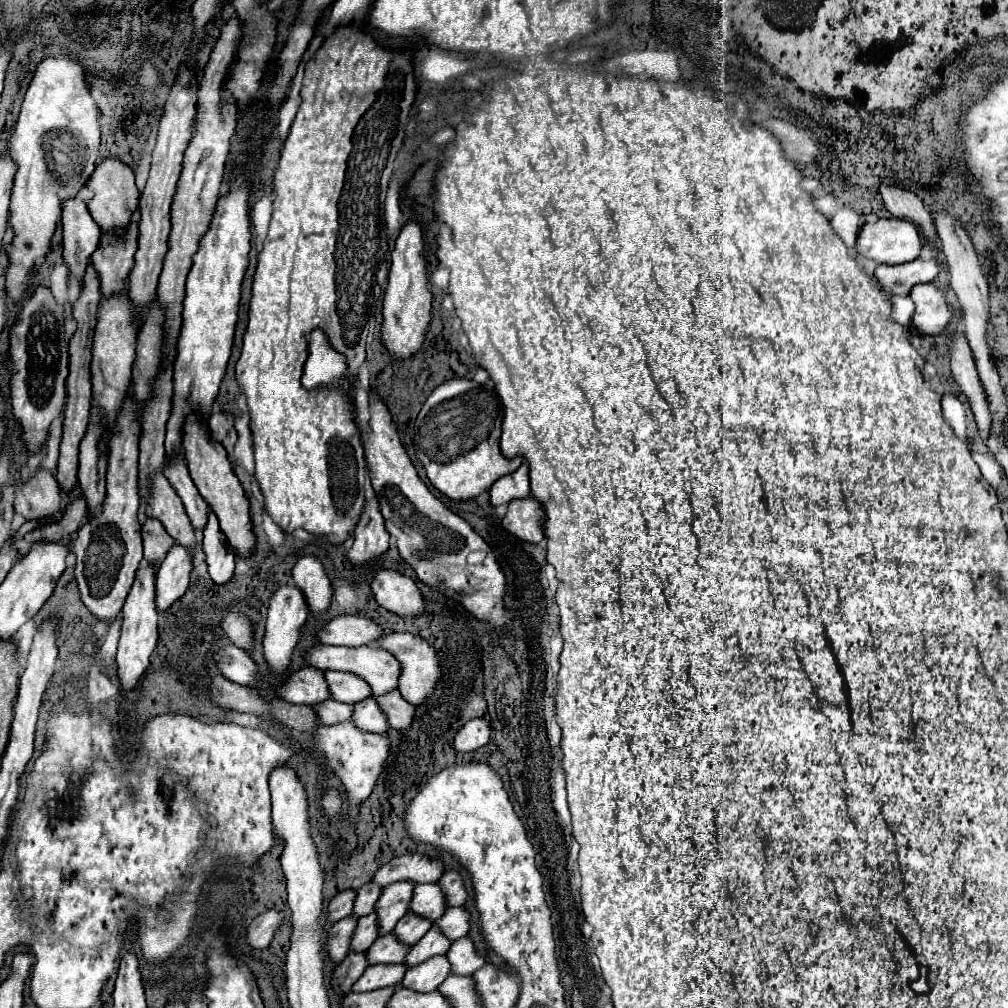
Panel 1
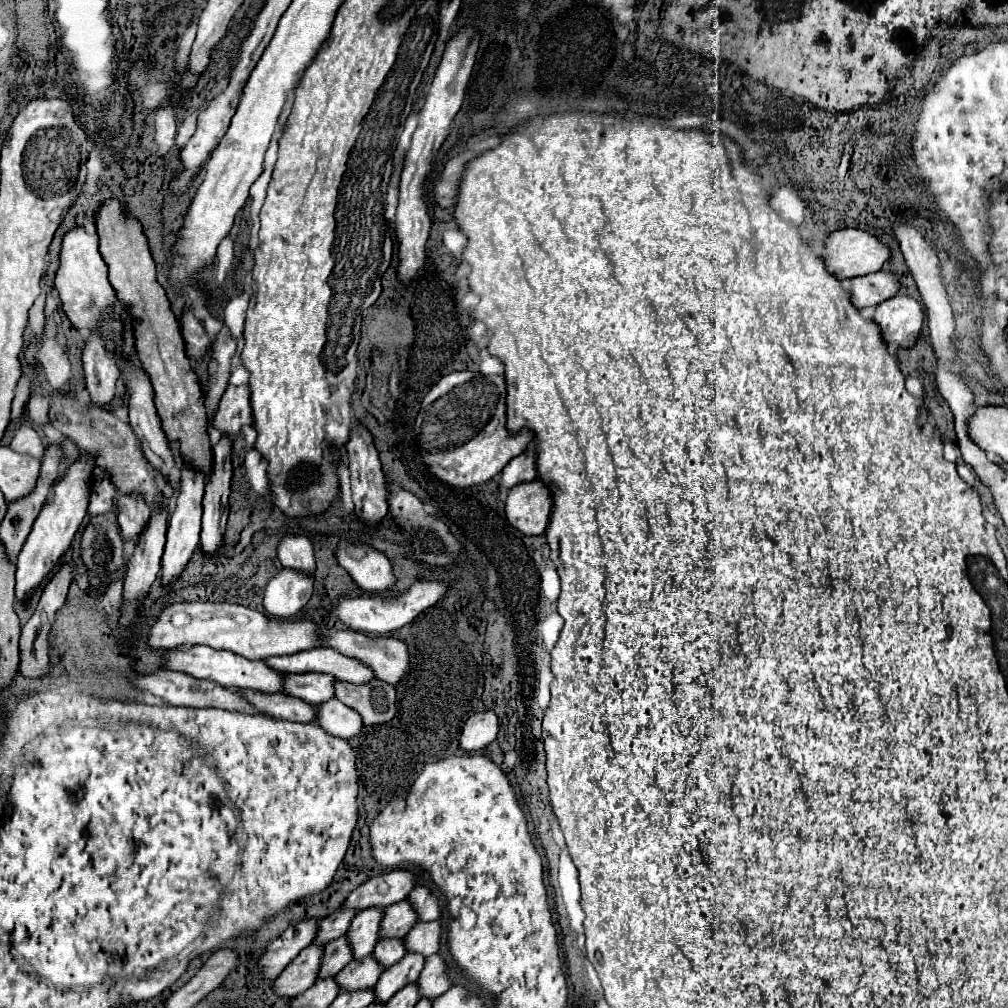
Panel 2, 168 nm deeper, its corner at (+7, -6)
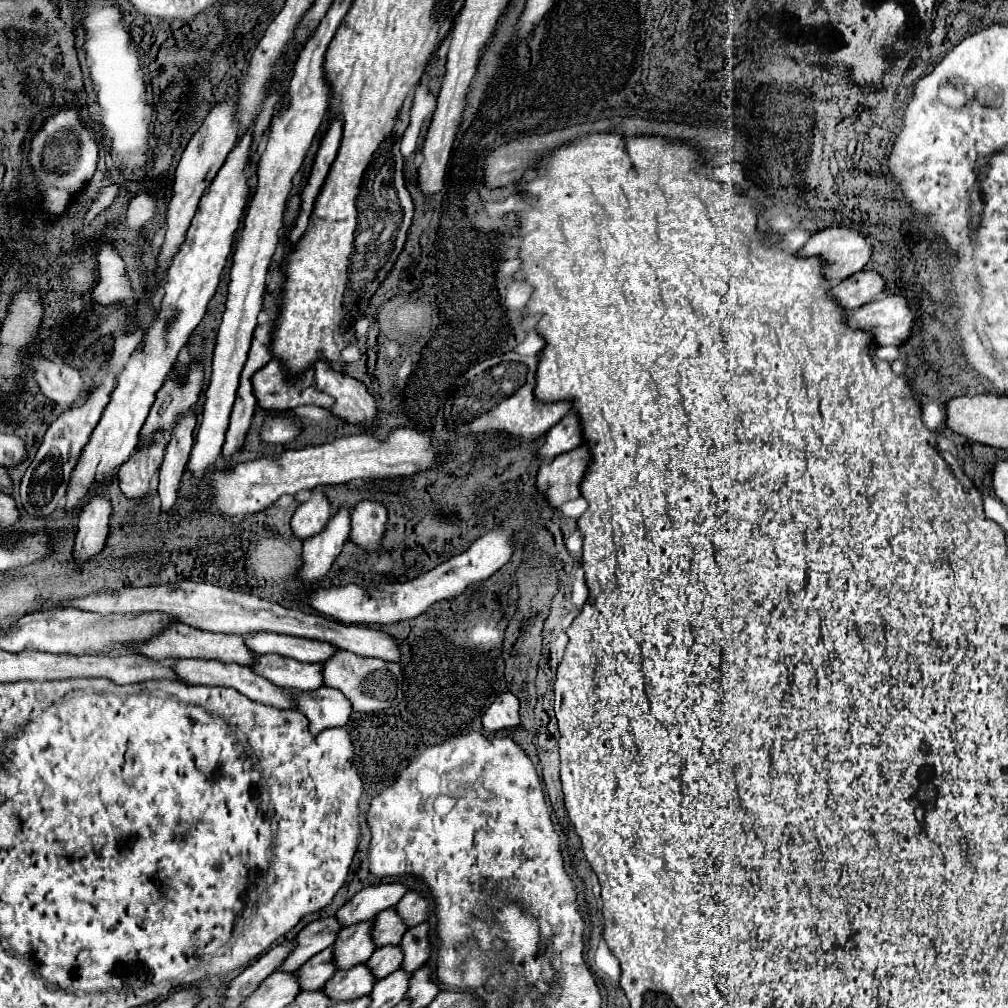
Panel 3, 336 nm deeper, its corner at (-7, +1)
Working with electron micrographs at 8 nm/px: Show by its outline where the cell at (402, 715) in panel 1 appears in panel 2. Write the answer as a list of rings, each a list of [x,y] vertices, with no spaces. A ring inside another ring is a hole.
[[[372,678],[368,684],[352,684],[344,680],[334,682],[334,696],[356,710],[366,726],[390,722],[396,714],[394,686]]]

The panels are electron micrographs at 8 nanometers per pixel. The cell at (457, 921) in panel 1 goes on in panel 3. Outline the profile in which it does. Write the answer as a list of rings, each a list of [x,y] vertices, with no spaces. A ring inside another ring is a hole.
[[[420,923],[416,927],[410,927],[406,931],[406,935],[400,941],[402,949],[404,949],[404,963],[402,969],[406,971],[416,971],[420,969],[430,953],[432,953],[432,943],[430,943],[430,923]]]

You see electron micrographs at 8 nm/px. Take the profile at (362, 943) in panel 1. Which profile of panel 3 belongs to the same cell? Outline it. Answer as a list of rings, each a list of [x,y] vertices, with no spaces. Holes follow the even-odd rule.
[[[332,947],[320,951],[312,959],[308,959],[300,969],[298,969],[298,981],[302,989],[322,989],[324,983],[338,971],[338,967],[332,963]]]

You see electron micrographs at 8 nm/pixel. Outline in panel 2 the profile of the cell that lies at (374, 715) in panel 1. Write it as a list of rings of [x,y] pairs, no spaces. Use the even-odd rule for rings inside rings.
[[[332,698],[330,702],[324,702],[316,706],[316,720],[322,730],[328,734],[334,734],[338,738],[352,738],[362,728],[362,718],[354,710],[350,710],[346,704]]]

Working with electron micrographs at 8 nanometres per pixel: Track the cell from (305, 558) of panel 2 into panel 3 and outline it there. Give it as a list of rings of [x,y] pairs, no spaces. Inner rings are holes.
[[[312,491],[312,497],[302,503],[292,515],[290,527],[296,539],[308,539],[324,531],[324,523],[330,519],[330,505],[320,491]]]

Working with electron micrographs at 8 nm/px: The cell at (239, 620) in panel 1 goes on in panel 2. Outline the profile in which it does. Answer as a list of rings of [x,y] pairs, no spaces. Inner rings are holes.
[[[180,602],[164,608],[156,624],[148,630],[150,650],[168,650],[178,646],[206,644],[212,648],[226,648],[250,660],[264,660],[268,656],[294,654],[322,646],[320,626],[314,622],[294,622],[268,618],[262,612],[250,610],[230,602]]]

